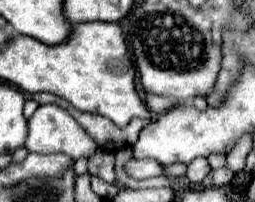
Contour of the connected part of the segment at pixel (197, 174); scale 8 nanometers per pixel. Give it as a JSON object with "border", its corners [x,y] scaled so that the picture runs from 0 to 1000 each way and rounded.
{"border":[[[769,782],[761,802],[737,812],[729,871],[737,871],[737,891],[745,891],[753,911],[784,911],[784,901],[816,871],[816,851],[824,851],[816,792],[808,792],[808,782]]]}

